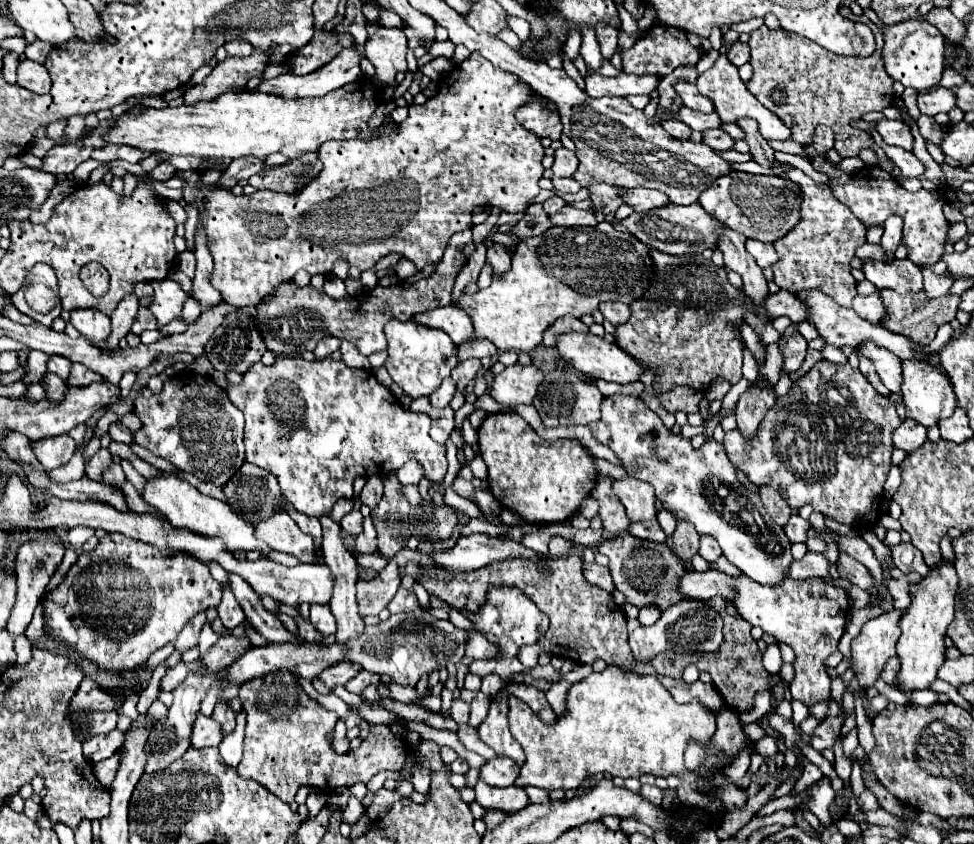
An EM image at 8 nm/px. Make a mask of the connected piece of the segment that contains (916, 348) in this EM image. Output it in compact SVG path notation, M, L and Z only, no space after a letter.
M809 290L809 292L799 292L799 296L807 302L809 306L809 316L807 320L819 330L819 334L831 344L831 346L851 346L851 348L859 348L861 344L867 344L867 342L873 342L881 348L887 348L889 352L893 352L895 356L899 356L901 360L923 360L923 362L931 362L935 354L931 352L923 352L921 348L925 348L923 344L911 340L911 338L905 338L901 334L893 334L885 328L881 328L879 324L871 324L871 322L865 322L863 318L859 318L851 308L845 308L845 306L839 306L837 302L833 302L827 294L821 294L821 290Z

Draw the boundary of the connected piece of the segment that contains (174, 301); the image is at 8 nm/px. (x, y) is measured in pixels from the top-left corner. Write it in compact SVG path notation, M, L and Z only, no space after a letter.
M169 278L153 280L151 286L155 290L155 300L151 304L151 312L155 314L155 318L159 322L157 324L157 330L159 330L161 326L169 324L171 320L175 320L181 314L183 304L189 296L185 294L185 290L181 288L179 282L169 280Z

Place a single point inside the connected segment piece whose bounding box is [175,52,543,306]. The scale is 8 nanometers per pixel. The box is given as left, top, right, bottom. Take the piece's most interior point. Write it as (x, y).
(408, 192)

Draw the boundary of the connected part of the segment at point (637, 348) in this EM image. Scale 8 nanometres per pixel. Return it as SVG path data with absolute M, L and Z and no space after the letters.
M655 250L653 262L657 262L657 278L645 298L633 302L631 318L625 326L619 326L615 332L615 342L633 354L645 368L659 370L655 380L655 392L665 392L675 384L687 384L695 390L705 392L709 382L715 376L723 376L731 384L741 378L741 360L743 360L743 342L733 332L733 324L739 326L743 320L743 306L749 306L749 298L735 288L725 274L725 268L715 266L711 260L705 260L701 254L671 256Z

